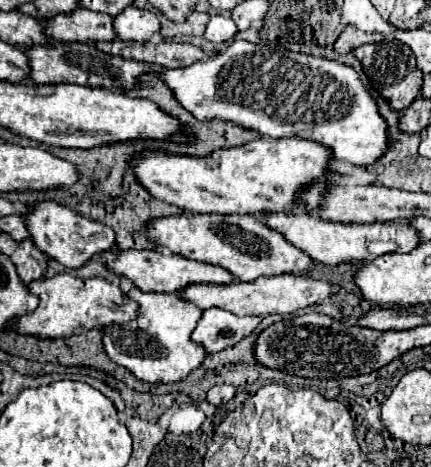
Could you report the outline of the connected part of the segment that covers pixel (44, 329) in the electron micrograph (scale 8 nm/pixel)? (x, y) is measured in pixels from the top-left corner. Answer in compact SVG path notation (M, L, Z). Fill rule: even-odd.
M54 275L52 279L38 279L28 283L30 293L40 297L40 305L36 311L26 313L18 319L16 331L22 335L38 335L38 337L70 337L80 335L88 329L104 329L112 323L128 323L136 319L138 305L122 293L122 289L102 277L94 279L78 279L72 275Z

